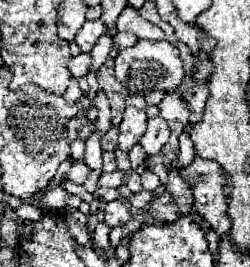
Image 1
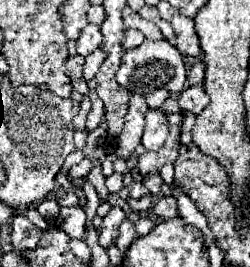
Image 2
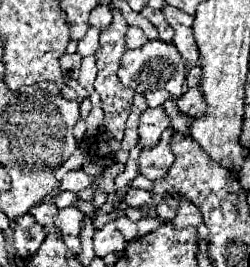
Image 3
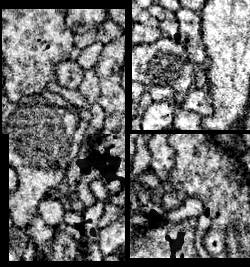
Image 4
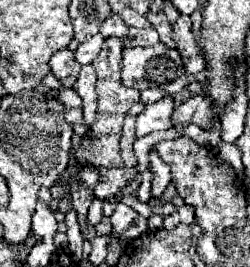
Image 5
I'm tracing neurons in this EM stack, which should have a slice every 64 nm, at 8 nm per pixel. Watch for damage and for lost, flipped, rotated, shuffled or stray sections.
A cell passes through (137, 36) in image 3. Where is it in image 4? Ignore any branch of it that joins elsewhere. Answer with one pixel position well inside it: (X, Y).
(141, 34)

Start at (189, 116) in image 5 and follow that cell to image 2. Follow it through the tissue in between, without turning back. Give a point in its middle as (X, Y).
(194, 99)

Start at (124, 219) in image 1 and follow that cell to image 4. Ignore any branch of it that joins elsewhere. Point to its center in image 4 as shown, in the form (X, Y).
(115, 235)

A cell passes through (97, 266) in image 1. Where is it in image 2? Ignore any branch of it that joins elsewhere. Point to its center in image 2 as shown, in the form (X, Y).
(80, 249)

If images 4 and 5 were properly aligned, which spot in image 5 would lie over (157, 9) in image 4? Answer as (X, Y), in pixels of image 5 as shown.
(151, 13)

